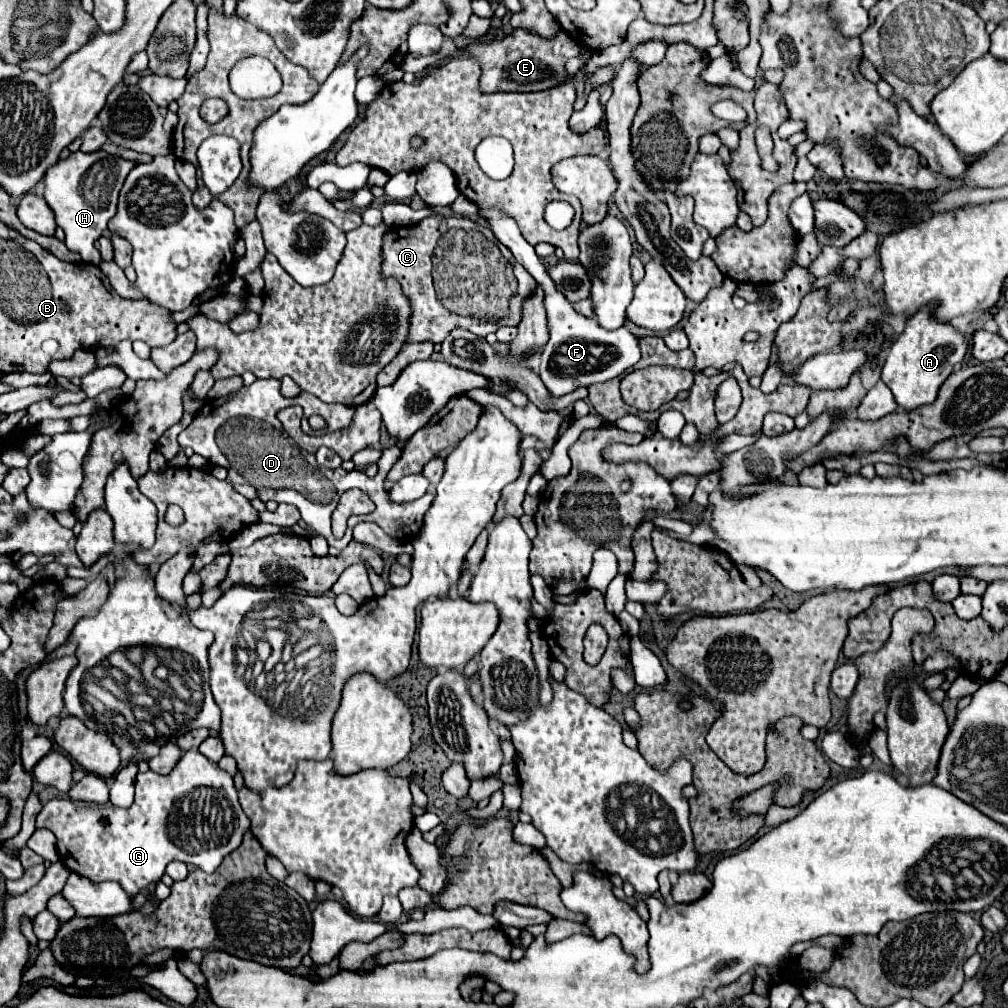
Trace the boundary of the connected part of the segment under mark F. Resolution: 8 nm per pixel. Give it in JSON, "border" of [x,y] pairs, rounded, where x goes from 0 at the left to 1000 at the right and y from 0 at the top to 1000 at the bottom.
{"border":[[[483,208],[483,212],[475,212],[475,214],[487,222],[491,236],[495,236],[495,240],[499,240],[509,250],[511,258],[517,264],[521,264],[521,268],[525,268],[525,272],[531,276],[531,280],[541,290],[539,302],[543,308],[545,339],[541,341],[539,351],[537,351],[535,373],[549,395],[561,393],[574,383],[586,383],[586,381],[594,381],[594,379],[612,375],[614,371],[618,371],[622,365],[626,365],[636,355],[632,335],[622,325],[616,323],[612,327],[600,327],[592,321],[590,315],[582,315],[568,308],[568,302],[553,288],[553,284],[547,278],[537,256],[531,252],[531,246],[517,234],[509,216],[503,216],[495,208]]]}

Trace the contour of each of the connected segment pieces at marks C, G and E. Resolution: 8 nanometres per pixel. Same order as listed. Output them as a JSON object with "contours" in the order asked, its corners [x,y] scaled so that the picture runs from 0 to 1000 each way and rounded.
{"contours":[[[[426,214],[408,224],[392,224],[380,234],[380,248],[378,248],[378,272],[382,276],[392,276],[398,282],[398,288],[408,304],[406,313],[406,327],[402,341],[412,339],[439,339],[439,335],[451,325],[459,323],[473,333],[481,333],[481,319],[467,313],[455,313],[439,306],[432,294],[432,286],[428,280],[428,252],[434,244],[438,232],[445,228],[445,218],[439,214]]],[[[188,744],[180,750],[176,760],[166,770],[154,768],[152,764],[136,768],[136,786],[130,802],[76,802],[68,792],[55,792],[49,794],[37,808],[37,821],[53,823],[53,827],[57,829],[59,849],[68,863],[92,875],[114,873],[128,889],[136,889],[142,881],[158,873],[164,867],[164,859],[172,853],[180,853],[203,865],[213,865],[219,853],[239,837],[239,829],[247,823],[247,812],[239,804],[231,772],[199,746]]],[[[511,30],[499,40],[487,40],[487,42],[469,40],[457,52],[475,62],[477,65],[475,87],[479,93],[535,91],[564,79],[561,71],[561,62],[574,54],[574,44],[563,32],[555,32],[549,40],[539,40],[539,38],[531,38],[531,34],[523,30]]]]}

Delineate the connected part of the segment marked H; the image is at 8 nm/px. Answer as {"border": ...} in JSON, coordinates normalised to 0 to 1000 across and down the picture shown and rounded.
{"border":[[[102,149],[98,151],[72,151],[68,157],[59,159],[51,169],[47,169],[45,181],[45,198],[55,212],[55,220],[64,230],[64,242],[68,248],[76,250],[82,260],[98,262],[98,250],[92,240],[106,228],[106,220],[116,210],[116,196],[120,185],[134,163],[116,155],[110,155]]]}

